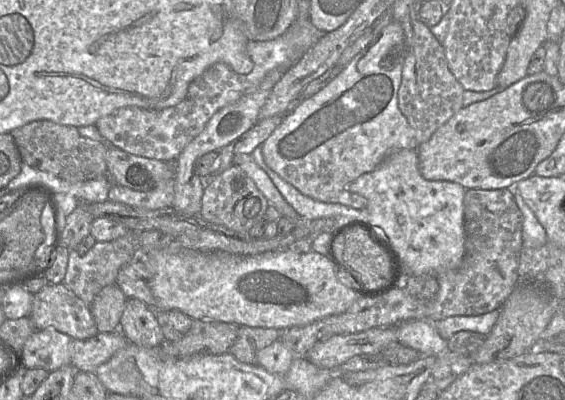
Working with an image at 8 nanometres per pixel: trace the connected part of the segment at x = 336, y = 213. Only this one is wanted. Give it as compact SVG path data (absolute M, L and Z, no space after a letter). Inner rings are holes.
M262 145L256 147L252 156L256 164L267 173L274 186L287 203L300 215L301 219L352 219L353 221L350 221L350 223L368 220L367 210L358 210L337 203L320 202L302 194L293 185L285 181L268 167L262 154Z

